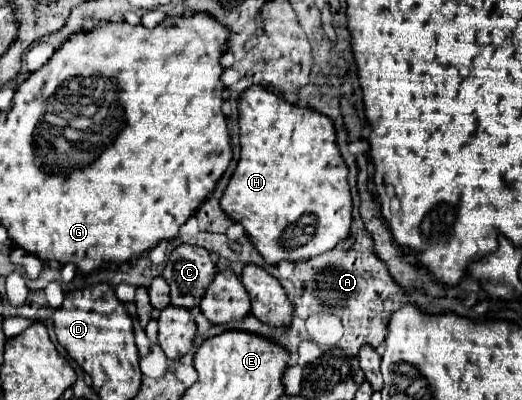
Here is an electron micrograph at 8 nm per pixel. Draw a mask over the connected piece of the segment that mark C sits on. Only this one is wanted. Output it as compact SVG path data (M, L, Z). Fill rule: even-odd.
M180 245L166 261L162 277L170 285L170 301L174 307L192 309L200 305L202 293L214 281L216 265L212 255L202 247Z

